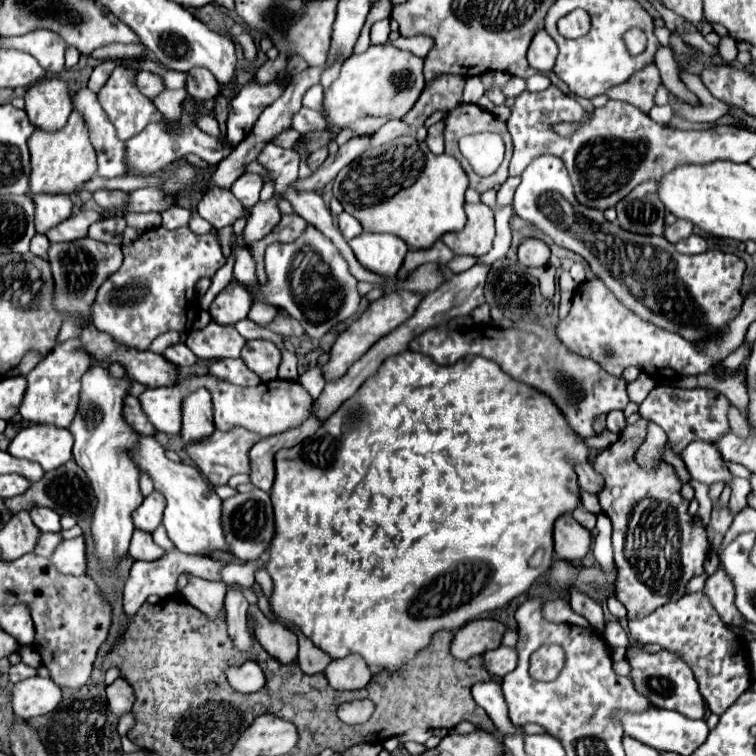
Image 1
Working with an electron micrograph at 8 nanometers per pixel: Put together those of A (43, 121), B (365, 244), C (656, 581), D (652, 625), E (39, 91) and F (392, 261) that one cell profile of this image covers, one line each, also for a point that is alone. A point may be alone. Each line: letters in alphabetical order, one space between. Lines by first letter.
A E
B F
C
D

